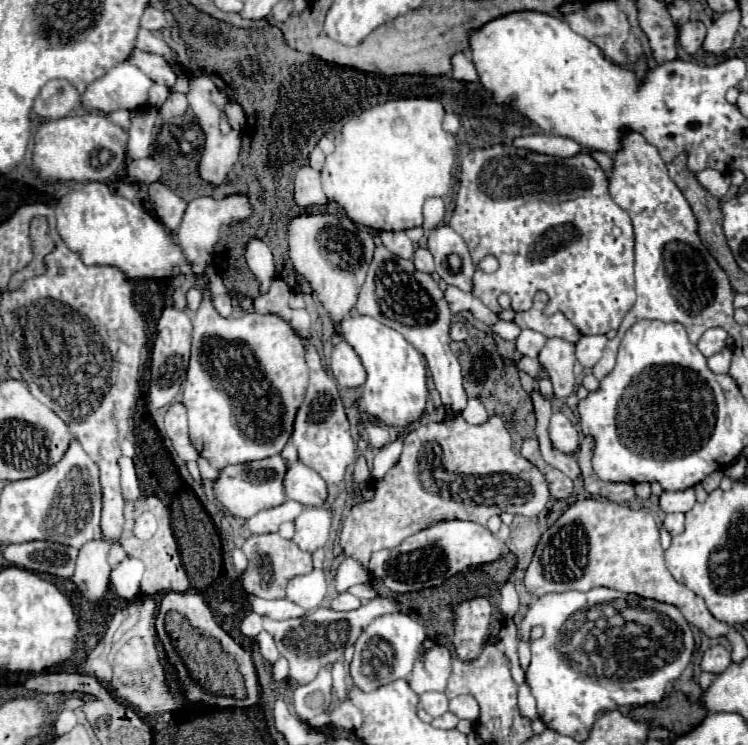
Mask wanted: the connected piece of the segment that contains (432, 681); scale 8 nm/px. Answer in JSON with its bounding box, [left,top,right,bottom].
[407,645,451,693]

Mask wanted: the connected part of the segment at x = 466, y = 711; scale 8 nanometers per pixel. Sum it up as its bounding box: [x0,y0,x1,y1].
[449,695,479,721]

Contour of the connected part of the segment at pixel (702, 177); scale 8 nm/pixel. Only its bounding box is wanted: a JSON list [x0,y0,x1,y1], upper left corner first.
[699,169,731,199]

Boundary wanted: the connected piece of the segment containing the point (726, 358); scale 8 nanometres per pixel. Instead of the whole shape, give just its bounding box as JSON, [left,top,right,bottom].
[707,349,731,373]

